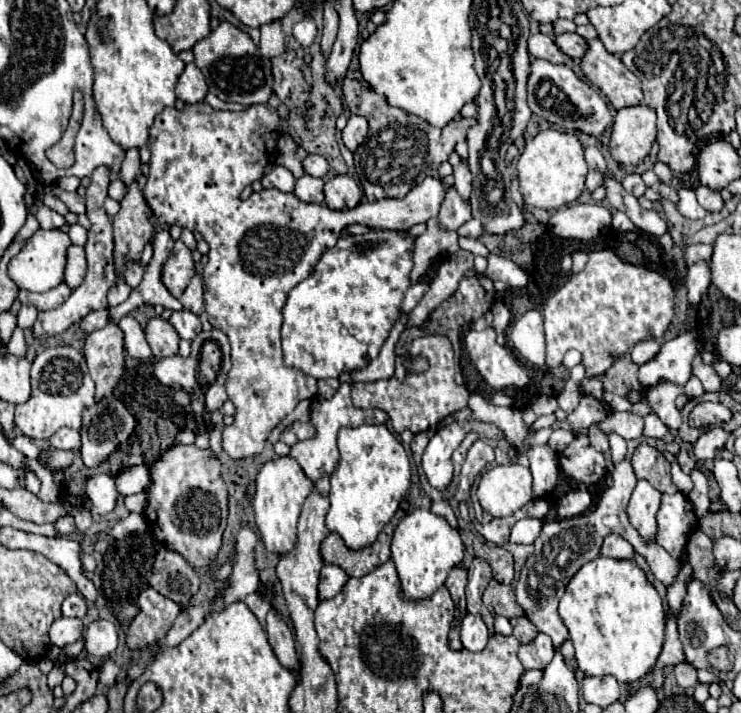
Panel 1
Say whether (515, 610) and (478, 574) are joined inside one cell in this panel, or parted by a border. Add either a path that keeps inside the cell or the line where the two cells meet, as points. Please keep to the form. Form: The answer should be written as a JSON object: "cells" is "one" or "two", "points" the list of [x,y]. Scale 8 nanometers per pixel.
{"cells":"two","points":[[492,580],[489,583],[487,589],[485,589],[484,604],[485,607],[494,616]]}

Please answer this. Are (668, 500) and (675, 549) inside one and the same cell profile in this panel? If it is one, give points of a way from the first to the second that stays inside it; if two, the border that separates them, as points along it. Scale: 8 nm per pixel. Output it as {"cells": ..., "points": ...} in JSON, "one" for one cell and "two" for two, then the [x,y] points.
{"cells":"one","points":[[677,505]]}

